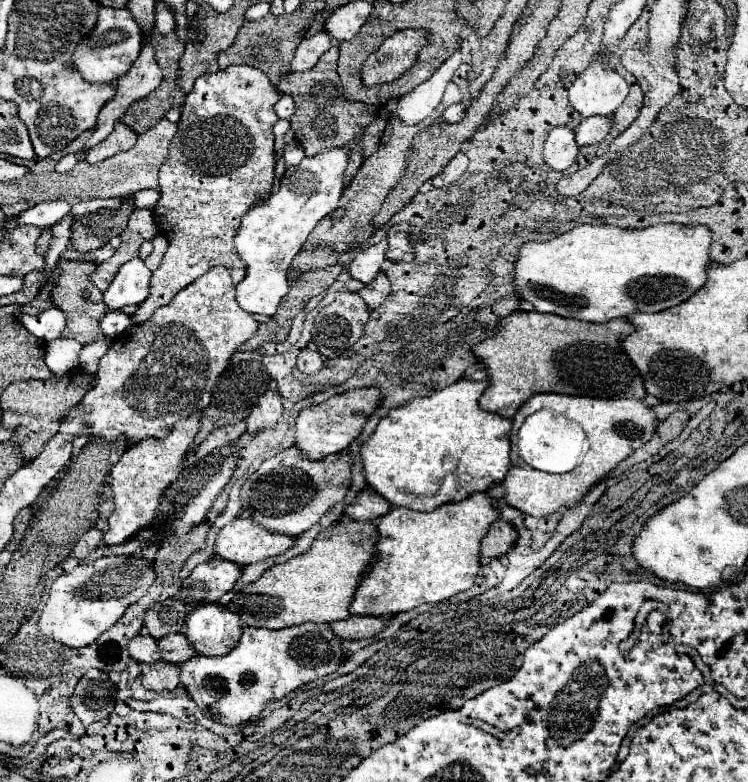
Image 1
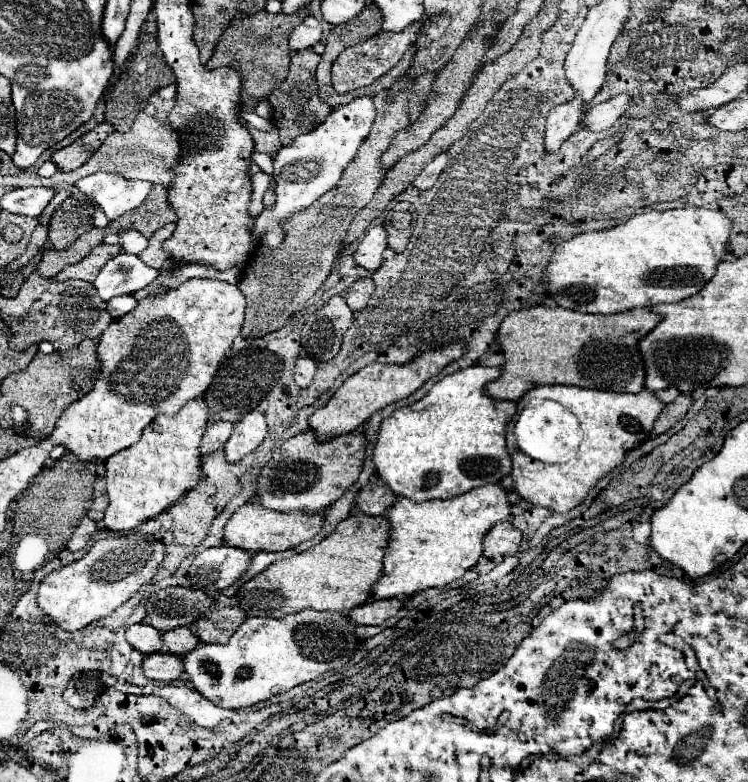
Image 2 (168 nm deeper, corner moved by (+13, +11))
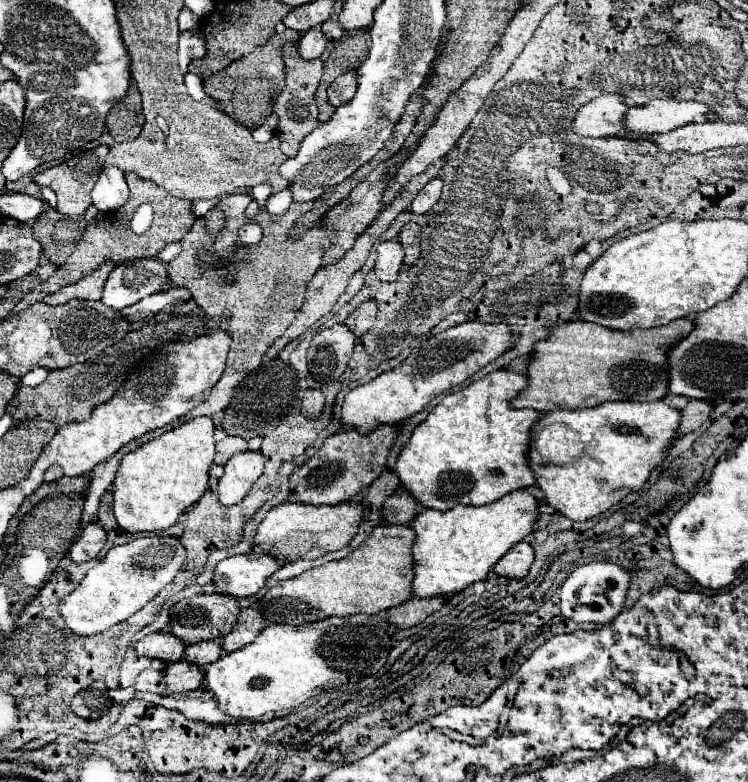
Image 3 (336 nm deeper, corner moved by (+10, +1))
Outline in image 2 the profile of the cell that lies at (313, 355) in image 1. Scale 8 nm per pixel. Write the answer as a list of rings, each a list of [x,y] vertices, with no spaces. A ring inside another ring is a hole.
[[[297,358],[295,364],[295,382],[299,388],[309,388],[317,370],[317,362],[311,358]]]

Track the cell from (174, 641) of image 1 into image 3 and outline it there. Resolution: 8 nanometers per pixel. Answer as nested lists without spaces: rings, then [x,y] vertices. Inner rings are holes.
[[[208,640],[202,644],[188,644],[184,652],[184,660],[196,666],[206,666],[218,660],[220,656],[222,656],[222,646],[218,644],[218,640]]]

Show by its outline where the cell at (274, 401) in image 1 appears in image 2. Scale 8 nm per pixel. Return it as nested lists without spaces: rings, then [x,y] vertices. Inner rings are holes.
[[[253,410],[245,414],[231,434],[231,438],[225,444],[225,460],[229,464],[241,462],[249,452],[253,452],[267,436],[267,424],[265,416],[259,410]]]

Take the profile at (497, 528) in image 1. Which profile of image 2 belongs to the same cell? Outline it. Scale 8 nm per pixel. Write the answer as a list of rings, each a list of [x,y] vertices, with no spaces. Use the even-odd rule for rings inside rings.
[[[499,522],[499,526],[493,526],[487,532],[485,538],[485,552],[483,556],[493,560],[497,556],[513,556],[519,552],[521,544],[521,530],[517,530],[511,522]]]

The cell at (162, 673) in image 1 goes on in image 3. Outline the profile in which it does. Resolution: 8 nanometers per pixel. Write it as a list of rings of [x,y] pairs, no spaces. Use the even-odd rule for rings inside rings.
[[[186,660],[168,664],[162,674],[164,674],[164,684],[166,684],[168,692],[172,692],[172,694],[196,690],[196,688],[200,688],[202,678],[204,678],[202,668],[186,662]]]

